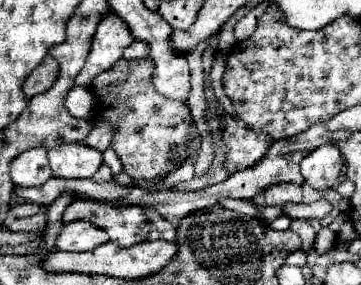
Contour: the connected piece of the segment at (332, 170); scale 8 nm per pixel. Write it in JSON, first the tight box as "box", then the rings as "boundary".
{"box":[301,144,345,190],"boundary":[[[329,144],[321,146],[321,150],[313,150],[313,154],[301,162],[301,174],[315,190],[327,190],[337,184],[343,166],[345,158],[341,156],[341,150],[335,144]]]}

